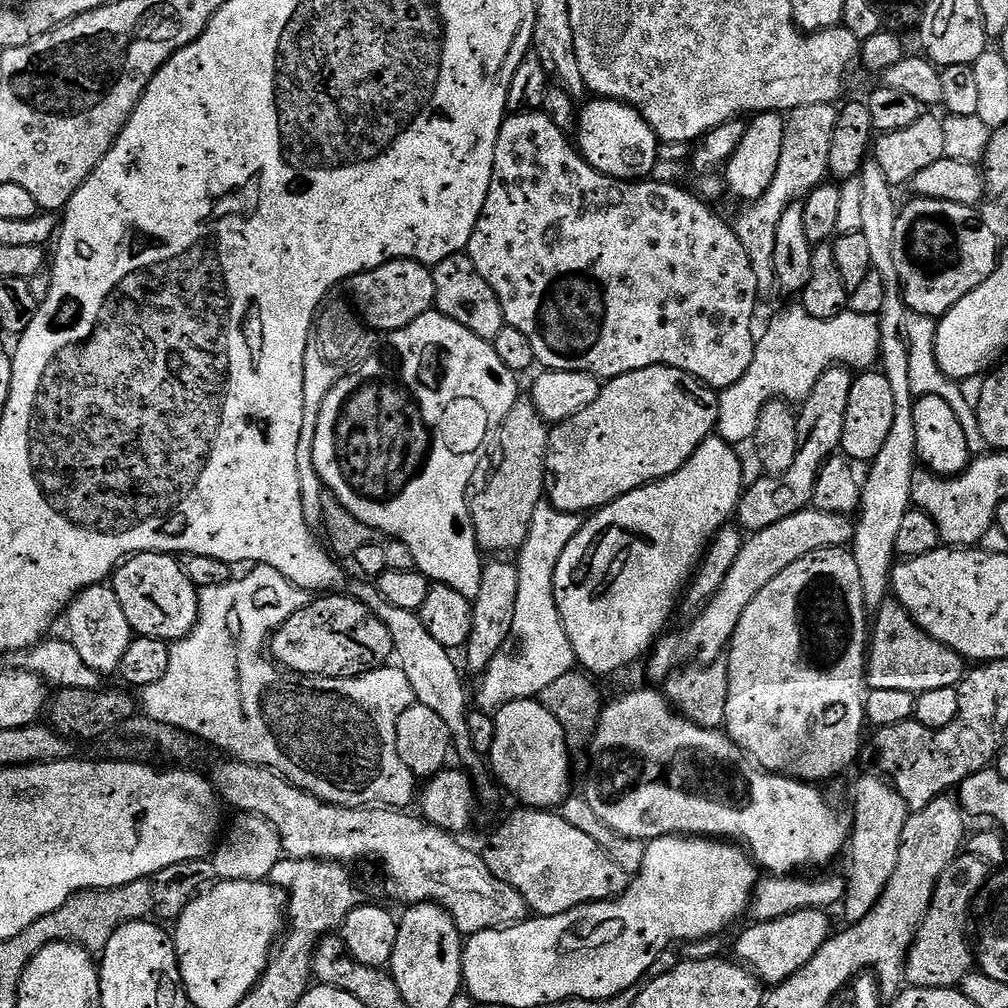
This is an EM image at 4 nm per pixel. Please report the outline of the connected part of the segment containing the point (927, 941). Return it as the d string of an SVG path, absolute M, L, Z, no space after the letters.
M961 854L942 874L930 902L930 910L916 932L908 961L904 964L904 979L913 988L960 988L974 968L974 940L968 937L968 927L974 924L974 905L988 883L990 866L982 858Z

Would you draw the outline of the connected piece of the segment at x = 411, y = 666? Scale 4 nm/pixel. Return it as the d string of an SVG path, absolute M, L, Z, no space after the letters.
M364 583L368 584L354 585L350 589L351 595L355 599L361 600L390 630L395 663L406 674L406 682L410 682L410 690L415 703L430 706L430 710L434 710L434 714L438 714L438 718L442 718L442 722L446 722L453 737L461 737L468 731L470 692L464 689L464 680L460 677L455 662L452 661L453 653L444 648L442 642L437 642L426 630L426 626L422 626L419 612L390 606L390 602L386 602L386 598L382 598L375 583Z

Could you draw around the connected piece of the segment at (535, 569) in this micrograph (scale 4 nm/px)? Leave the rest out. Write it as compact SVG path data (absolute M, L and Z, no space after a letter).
M541 502L538 510L534 510L526 542L520 547L514 560L518 568L518 606L514 610L512 635L515 643L520 643L520 649L517 652L511 650L499 652L494 662L490 662L488 669L479 677L480 689L474 692L474 704L479 711L495 714L507 704L531 701L539 697L546 686L552 685L558 678L577 667L574 646L570 646L570 638L566 634L566 626L562 626L562 614L558 614L554 598L554 570L558 570L558 558L562 558L562 550L570 546L574 534L578 534L581 523L581 517L577 513L563 512L547 502Z

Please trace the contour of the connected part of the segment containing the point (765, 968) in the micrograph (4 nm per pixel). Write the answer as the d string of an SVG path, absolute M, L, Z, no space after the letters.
M808 908L766 924L753 923L752 928L746 929L737 938L735 959L751 968L765 985L780 984L798 974L798 970L802 970L802 966L806 966L806 962L810 962L828 941L830 929L827 915L827 911L819 908Z

